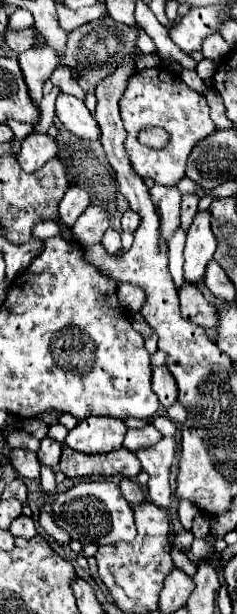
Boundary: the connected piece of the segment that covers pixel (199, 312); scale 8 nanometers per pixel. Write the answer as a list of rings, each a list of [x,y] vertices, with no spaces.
[[[184,284],[178,290],[178,296],[180,296],[180,310],[186,320],[190,320],[202,328],[216,326],[216,308],[206,302],[206,298],[202,296],[202,292],[196,286]]]

